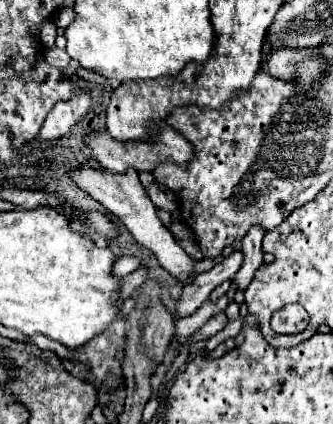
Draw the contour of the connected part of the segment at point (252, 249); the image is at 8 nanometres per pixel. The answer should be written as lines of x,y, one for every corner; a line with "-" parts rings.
254,225
248,235
242,239
242,253
244,253
244,263
240,267
240,271
236,273
234,281
238,285
238,289
246,289
248,283
252,281
256,269
262,265
262,237
264,237
264,227
262,225

